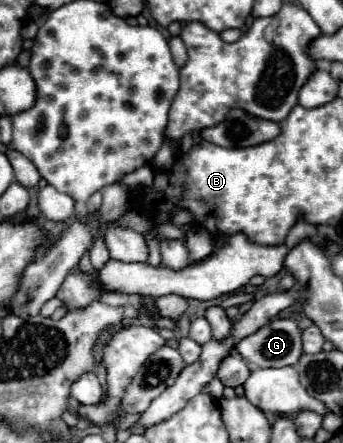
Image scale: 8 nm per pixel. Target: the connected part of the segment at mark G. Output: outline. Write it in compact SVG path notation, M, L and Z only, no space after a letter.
M273 319L237 345L239 355L255 367L295 365L303 353L301 329L291 319Z

